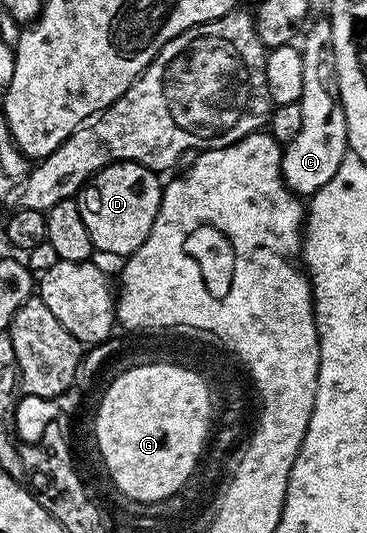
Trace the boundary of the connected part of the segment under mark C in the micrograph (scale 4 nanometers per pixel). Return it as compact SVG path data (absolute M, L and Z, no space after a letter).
M328 18L315 20L304 29L303 39L299 44L303 58L303 94L299 101L303 110L303 126L299 129L295 142L284 145L281 154L281 177L285 179L287 187L301 198L311 197L320 188L327 186L327 182L335 178L335 170L339 170L345 153L350 151L331 22Z

